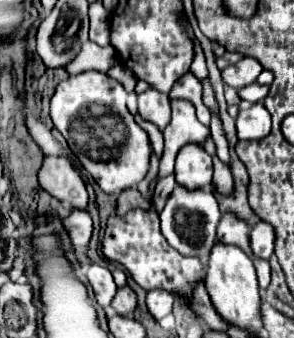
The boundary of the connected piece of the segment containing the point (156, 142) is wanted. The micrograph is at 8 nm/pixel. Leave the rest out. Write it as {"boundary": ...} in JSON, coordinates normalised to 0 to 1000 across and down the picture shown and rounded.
{"boundary":[[[463,334],[463,364],[476,364],[476,370],[503,388],[503,399],[510,399],[510,423],[517,423],[517,441],[524,441],[524,453],[544,464],[544,459],[551,459],[551,388],[544,388],[524,364],[483,352],[476,334]]]}

